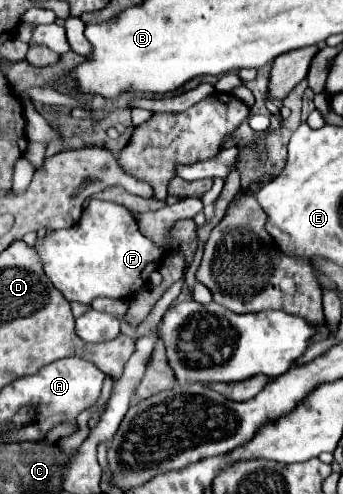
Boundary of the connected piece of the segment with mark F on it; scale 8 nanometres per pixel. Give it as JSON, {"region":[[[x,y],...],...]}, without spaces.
{"region":[[[93,199],[81,221],[69,229],[53,231],[45,239],[37,239],[43,271],[67,301],[91,303],[95,297],[131,297],[147,285],[151,271],[159,269],[163,251],[141,235],[133,215],[117,205]]]}

